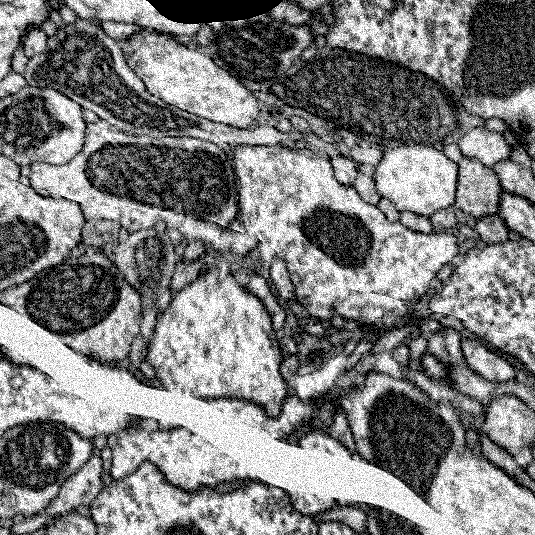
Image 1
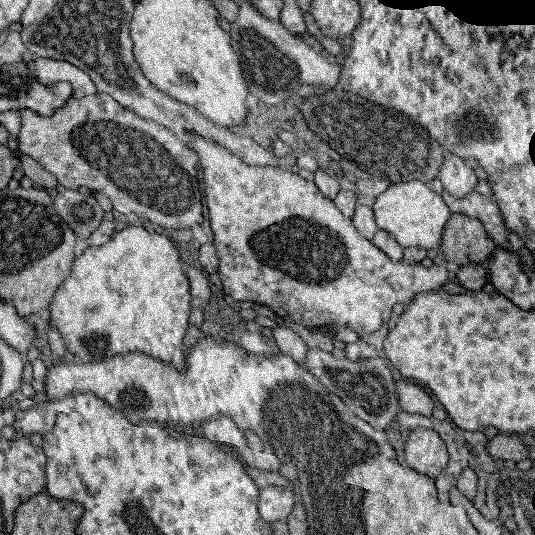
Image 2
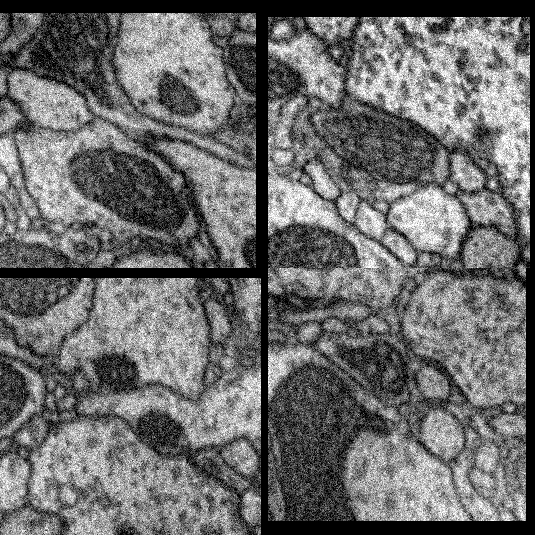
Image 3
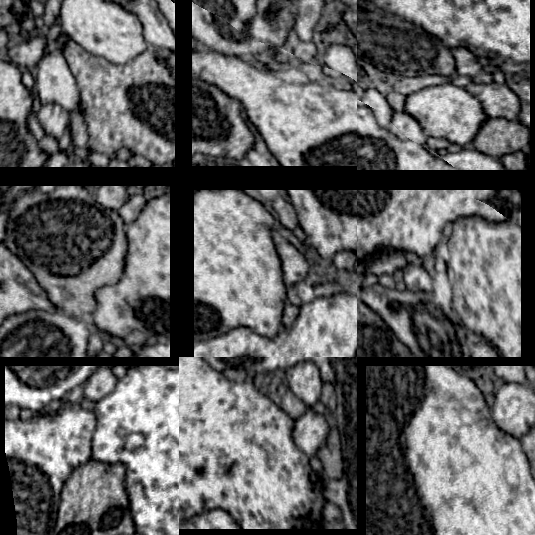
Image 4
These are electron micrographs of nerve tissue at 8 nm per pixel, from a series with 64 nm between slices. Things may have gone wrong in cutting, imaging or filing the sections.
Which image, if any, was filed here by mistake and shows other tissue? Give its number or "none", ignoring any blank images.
none

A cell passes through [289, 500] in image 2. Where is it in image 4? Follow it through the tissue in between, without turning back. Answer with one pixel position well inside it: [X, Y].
[310, 432]

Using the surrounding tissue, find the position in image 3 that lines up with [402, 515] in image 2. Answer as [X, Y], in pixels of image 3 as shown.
[387, 490]

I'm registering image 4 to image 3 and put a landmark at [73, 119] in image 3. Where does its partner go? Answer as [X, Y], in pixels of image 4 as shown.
[127, 49]

